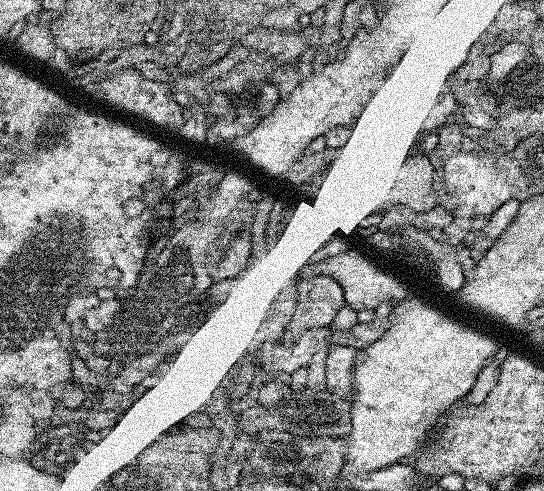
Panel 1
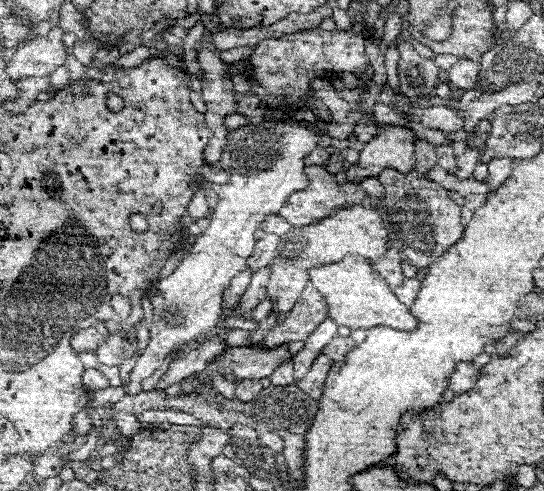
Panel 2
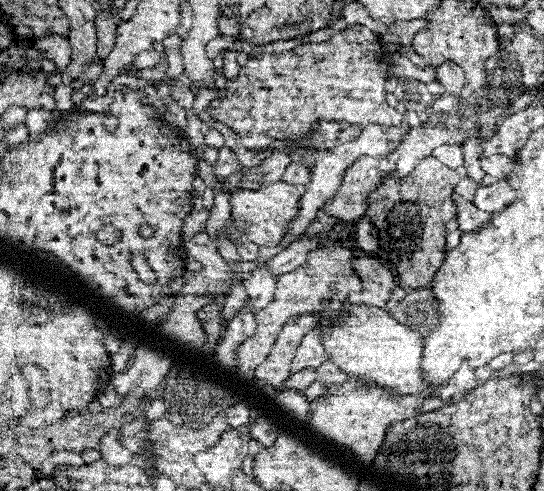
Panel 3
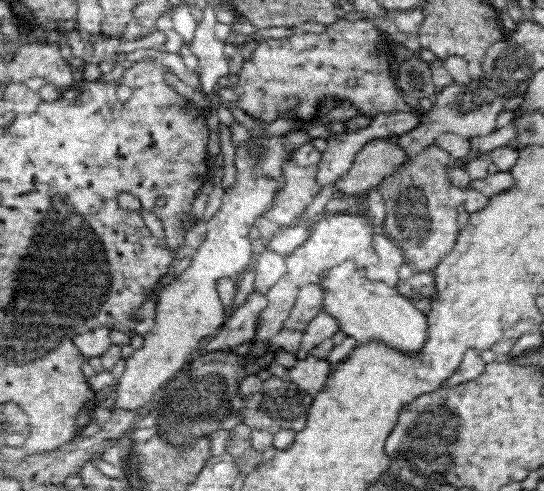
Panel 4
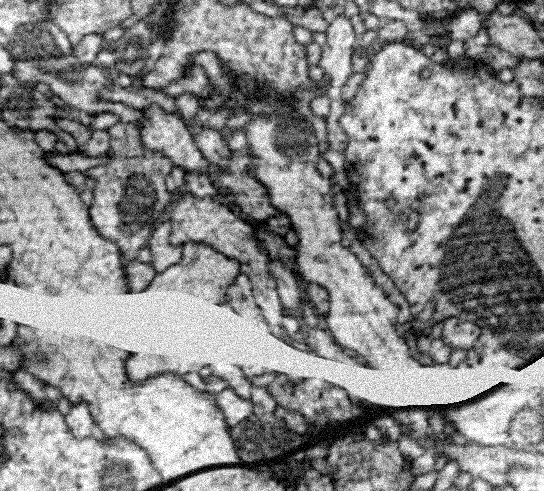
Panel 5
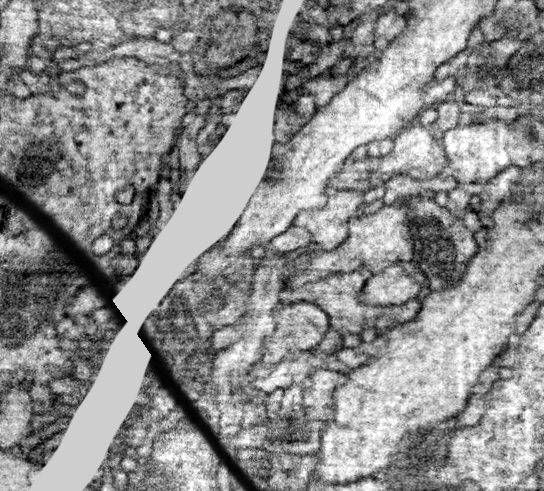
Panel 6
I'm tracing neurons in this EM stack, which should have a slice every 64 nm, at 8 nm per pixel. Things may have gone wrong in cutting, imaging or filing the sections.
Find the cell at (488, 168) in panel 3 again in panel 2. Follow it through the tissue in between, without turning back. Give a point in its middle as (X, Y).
(500, 170)

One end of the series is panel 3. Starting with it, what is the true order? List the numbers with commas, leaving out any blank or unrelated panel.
3, 4, 5, 2, 1, 6

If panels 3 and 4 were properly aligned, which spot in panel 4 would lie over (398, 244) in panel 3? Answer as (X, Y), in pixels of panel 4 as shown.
(407, 225)

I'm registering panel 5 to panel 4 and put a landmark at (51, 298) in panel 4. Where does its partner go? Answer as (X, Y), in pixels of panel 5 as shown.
(499, 283)

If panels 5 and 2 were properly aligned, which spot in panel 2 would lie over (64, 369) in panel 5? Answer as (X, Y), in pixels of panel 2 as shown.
(485, 329)

